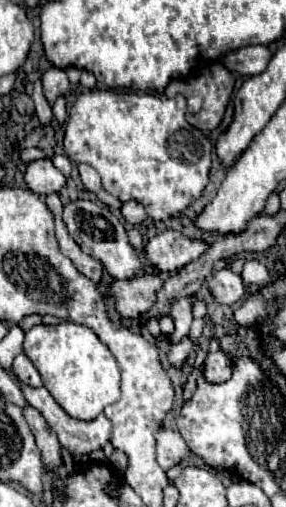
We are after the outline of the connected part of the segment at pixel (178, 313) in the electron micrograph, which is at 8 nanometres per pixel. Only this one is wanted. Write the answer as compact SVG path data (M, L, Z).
M181 298L181 300L177 300L175 306L171 308L169 314L171 314L173 320L175 320L175 330L173 330L173 334L169 336L171 342L179 342L181 338L185 338L185 336L189 334L189 326L191 326L191 320L193 320L193 316L191 316L191 304L193 304L191 298Z

